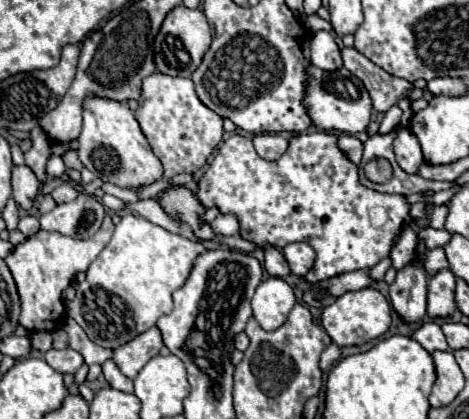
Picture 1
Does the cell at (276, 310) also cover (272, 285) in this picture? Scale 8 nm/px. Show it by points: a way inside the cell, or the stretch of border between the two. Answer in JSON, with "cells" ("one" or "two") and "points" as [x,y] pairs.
{"cells":"one","points":[[273,307]]}

